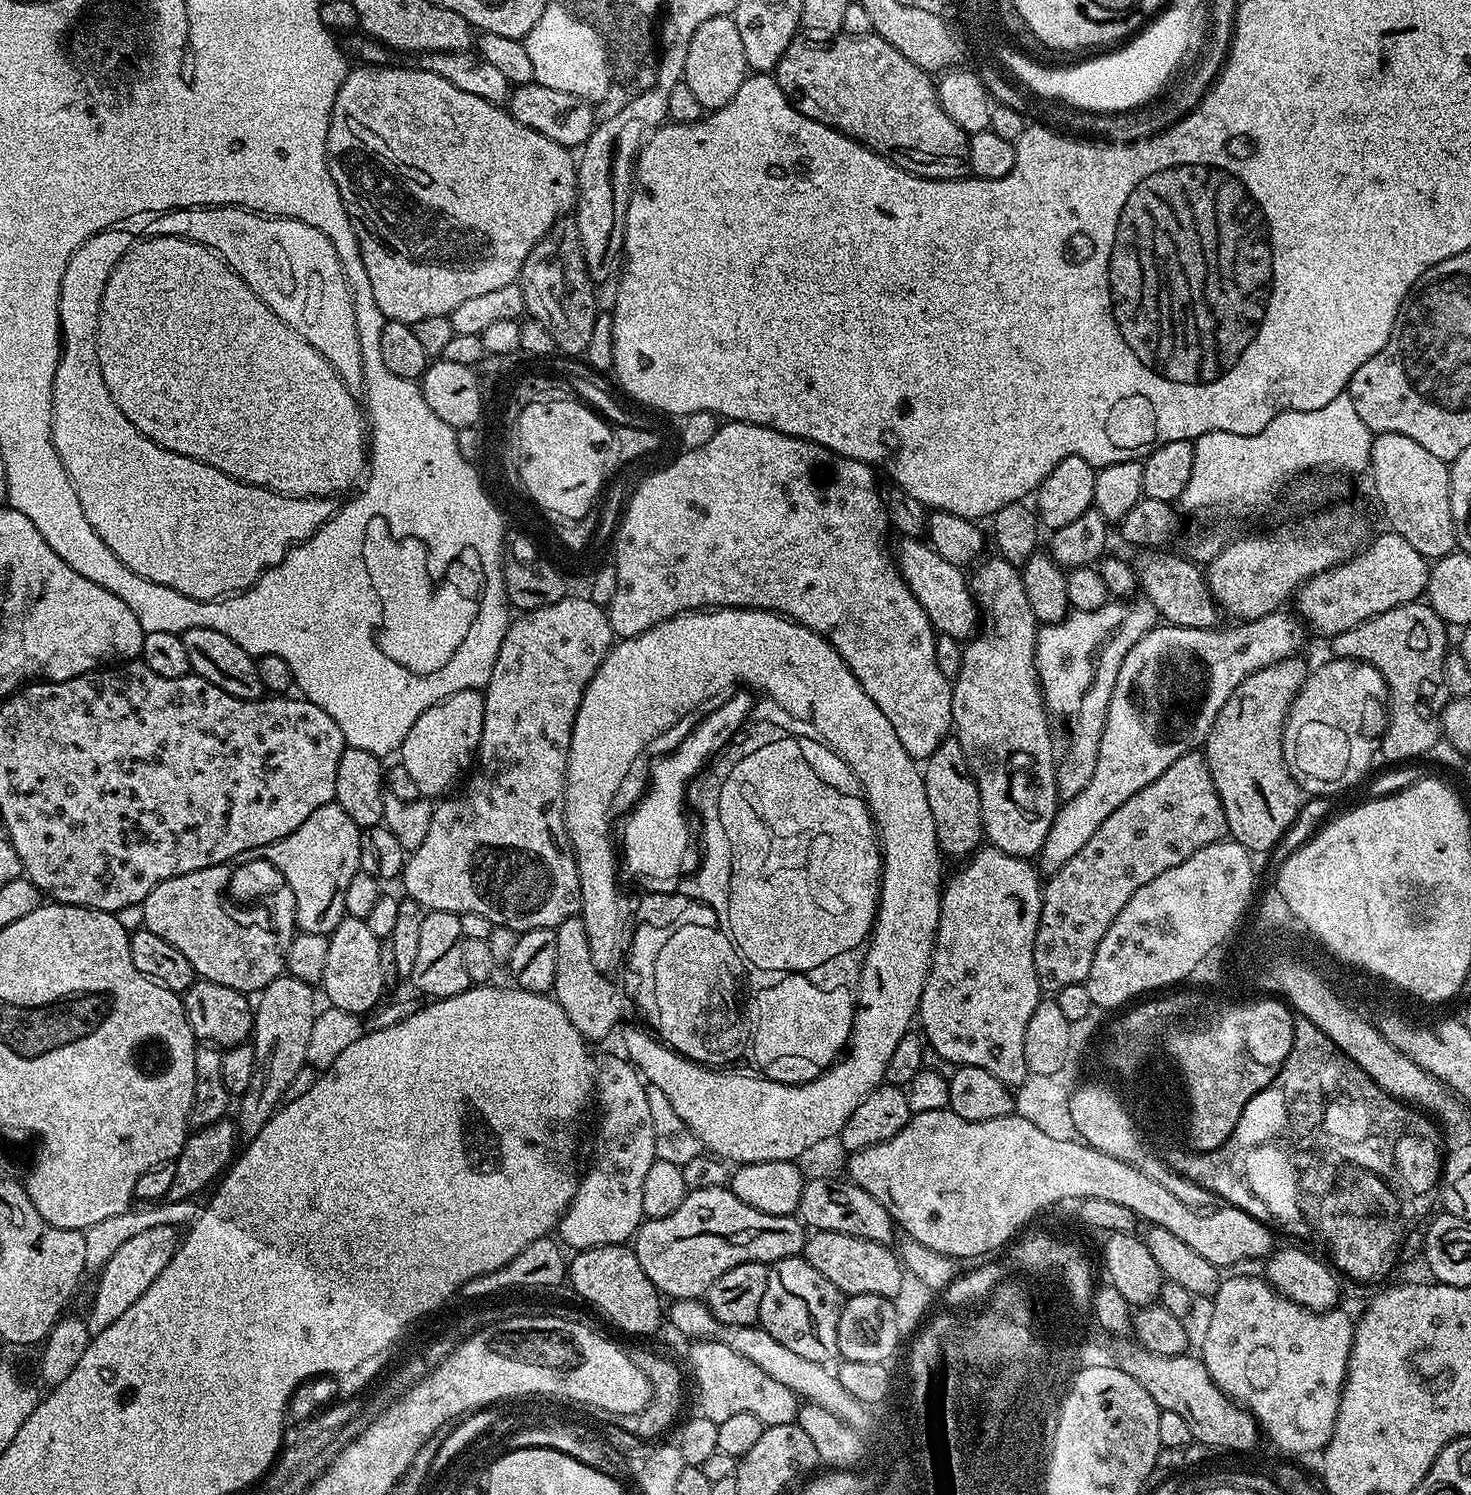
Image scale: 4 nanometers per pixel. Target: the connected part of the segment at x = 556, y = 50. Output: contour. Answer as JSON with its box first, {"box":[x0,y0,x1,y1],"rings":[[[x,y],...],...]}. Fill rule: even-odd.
{"box":[522,2,610,102],"rings":[[[559,2],[549,3],[548,9],[534,22],[534,26],[522,37],[526,46],[526,55],[530,58],[530,66],[534,66],[533,81],[542,86],[550,86],[550,90],[566,90],[566,94],[574,94],[589,102],[597,102],[608,92],[610,69],[608,52],[604,49],[602,38],[586,22],[579,20],[573,12],[567,12]]]}

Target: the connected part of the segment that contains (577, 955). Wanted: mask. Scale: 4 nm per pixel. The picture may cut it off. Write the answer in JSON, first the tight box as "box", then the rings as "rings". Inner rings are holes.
{"box":[552,915,616,1041],"rings":[[[579,915],[566,918],[556,930],[558,938],[558,966],[554,974],[552,992],[554,999],[566,1010],[566,1018],[574,1022],[574,1030],[585,1041],[604,1040],[616,1028],[616,1004],[612,1001],[612,984],[601,968],[594,966],[590,958],[590,942],[586,938],[586,926]]]}

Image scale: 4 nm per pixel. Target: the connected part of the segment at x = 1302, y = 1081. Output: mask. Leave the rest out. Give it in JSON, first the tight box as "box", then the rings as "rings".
{"box":[1162,1015,1442,1281],"rings":[[[1297,1015],[1293,1019],[1294,1038],[1290,1046],[1290,1054],[1286,1054],[1286,1062],[1282,1062],[1282,1070],[1278,1070],[1278,1074],[1272,1079],[1270,1086],[1266,1086],[1258,1094],[1254,1094],[1254,1098],[1250,1098],[1246,1110],[1238,1118],[1238,1126],[1234,1126],[1234,1130],[1225,1144],[1206,1152],[1195,1150],[1183,1152],[1180,1146],[1169,1147],[1163,1153],[1162,1159],[1171,1172],[1185,1176],[1190,1182],[1202,1186],[1205,1192],[1209,1194],[1215,1193],[1217,1197],[1220,1195],[1224,1199],[1221,1201],[1225,1205],[1242,1209],[1251,1217],[1258,1218],[1267,1224],[1273,1224],[1275,1229],[1279,1230],[1280,1228],[1284,1233],[1292,1236],[1317,1235],[1319,1240],[1329,1249],[1330,1258],[1338,1258],[1335,1267],[1349,1281],[1380,1280],[1395,1266],[1396,1260],[1392,1255],[1395,1254],[1396,1247],[1403,1242],[1404,1235],[1424,1215],[1427,1217],[1433,1211],[1433,1209],[1431,1210],[1432,1203],[1437,1203],[1442,1175],[1442,1154],[1434,1154],[1432,1138],[1430,1138],[1430,1132],[1436,1128],[1428,1126],[1430,1122],[1426,1122],[1425,1114],[1426,1142],[1424,1142],[1420,1136],[1420,1126],[1418,1126],[1420,1120],[1416,1116],[1412,1116],[1414,1106],[1405,1104],[1403,1100],[1396,1100],[1390,1094],[1386,1094],[1386,1090],[1379,1088],[1329,1036],[1321,1036],[1320,1033],[1316,1032],[1317,1028],[1318,1026],[1314,1026],[1314,1022],[1310,1022],[1305,1016]]]}

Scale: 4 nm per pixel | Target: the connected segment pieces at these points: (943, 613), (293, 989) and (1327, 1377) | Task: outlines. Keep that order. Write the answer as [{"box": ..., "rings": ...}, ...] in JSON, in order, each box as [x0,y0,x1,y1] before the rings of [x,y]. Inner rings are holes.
[{"box":[894,538,978,642],"rings":[[[904,538],[899,542],[901,544],[894,548],[896,567],[906,586],[910,586],[914,598],[918,598],[922,610],[926,610],[933,629],[951,636],[957,642],[967,641],[978,628],[978,605],[972,594],[969,577],[963,576],[965,573],[958,566],[946,562],[946,558],[942,558],[942,554],[938,554],[923,539]]]},{"box":[238,974,318,1137],"rings":[[[282,974],[258,993],[260,1001],[254,1004],[250,1037],[256,1059],[254,1078],[250,1078],[250,1086],[238,1100],[238,1132],[241,1137],[254,1137],[262,1126],[266,1126],[272,1113],[281,1107],[282,1101],[289,1095],[294,1076],[308,1064],[307,1043],[310,1042],[311,1028],[318,1015],[316,996],[312,992],[315,992],[313,985]]]},{"box":[1199,1276,1354,1453],"rings":[[[1232,1276],[1221,1279],[1220,1287],[1215,1296],[1211,1297],[1212,1313],[1208,1316],[1208,1329],[1204,1332],[1204,1345],[1201,1346],[1199,1355],[1204,1361],[1210,1378],[1231,1400],[1248,1409],[1255,1418],[1257,1425],[1262,1429],[1265,1437],[1269,1436],[1284,1452],[1316,1452],[1319,1453],[1330,1442],[1334,1422],[1340,1405],[1340,1392],[1344,1389],[1344,1379],[1348,1373],[1348,1359],[1352,1349],[1354,1335],[1353,1317],[1348,1317],[1341,1310],[1329,1310],[1326,1312],[1312,1312],[1301,1304],[1287,1300],[1280,1292],[1277,1292],[1267,1279],[1256,1276]]]}]

